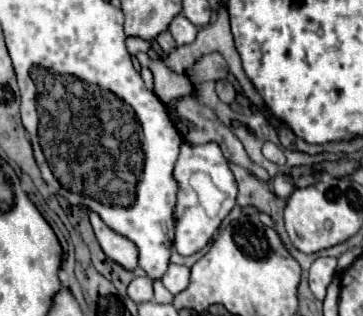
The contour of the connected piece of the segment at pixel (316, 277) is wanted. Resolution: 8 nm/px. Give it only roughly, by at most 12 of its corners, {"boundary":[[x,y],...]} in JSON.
{"boundary":[[317,258],[309,270],[309,286],[323,300],[337,270],[335,258]]}

